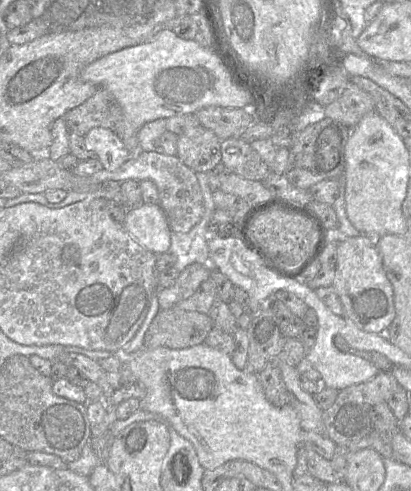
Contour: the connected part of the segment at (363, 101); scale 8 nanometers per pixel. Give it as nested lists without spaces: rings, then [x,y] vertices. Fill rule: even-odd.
[[[349,81],[342,95],[325,106],[325,115],[353,128],[367,113],[375,111],[373,98]]]

